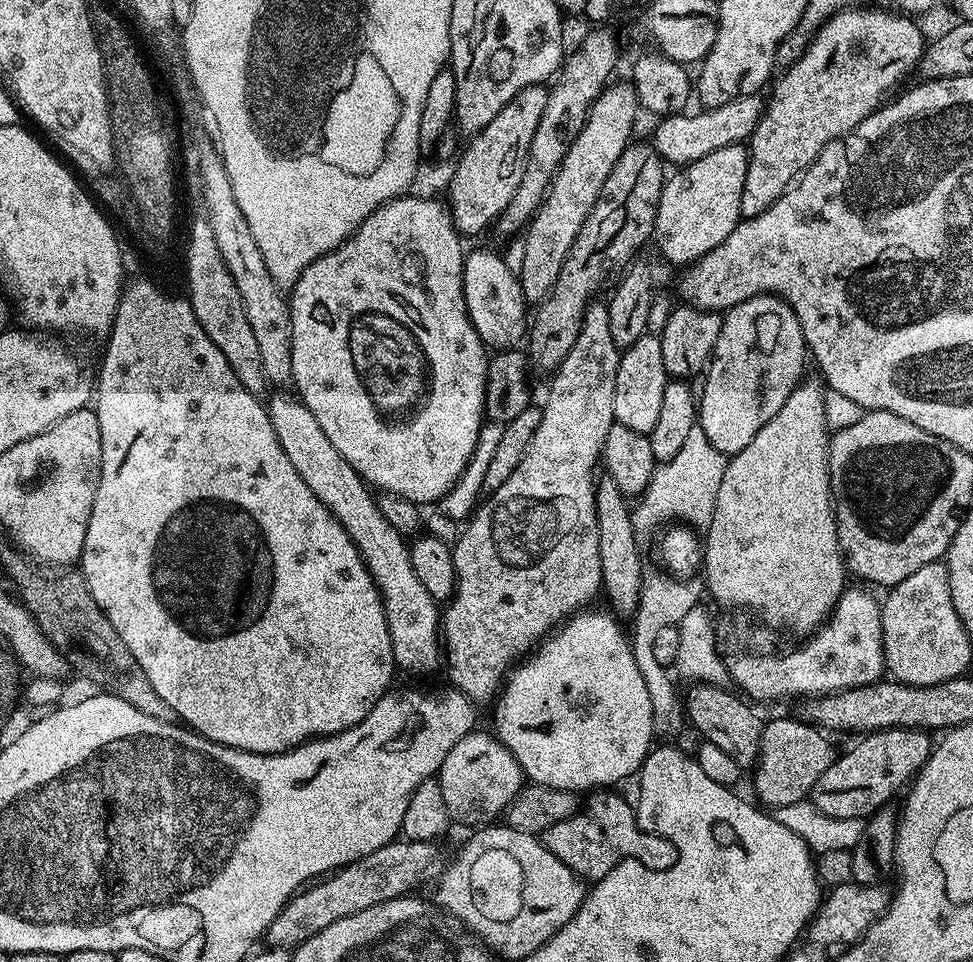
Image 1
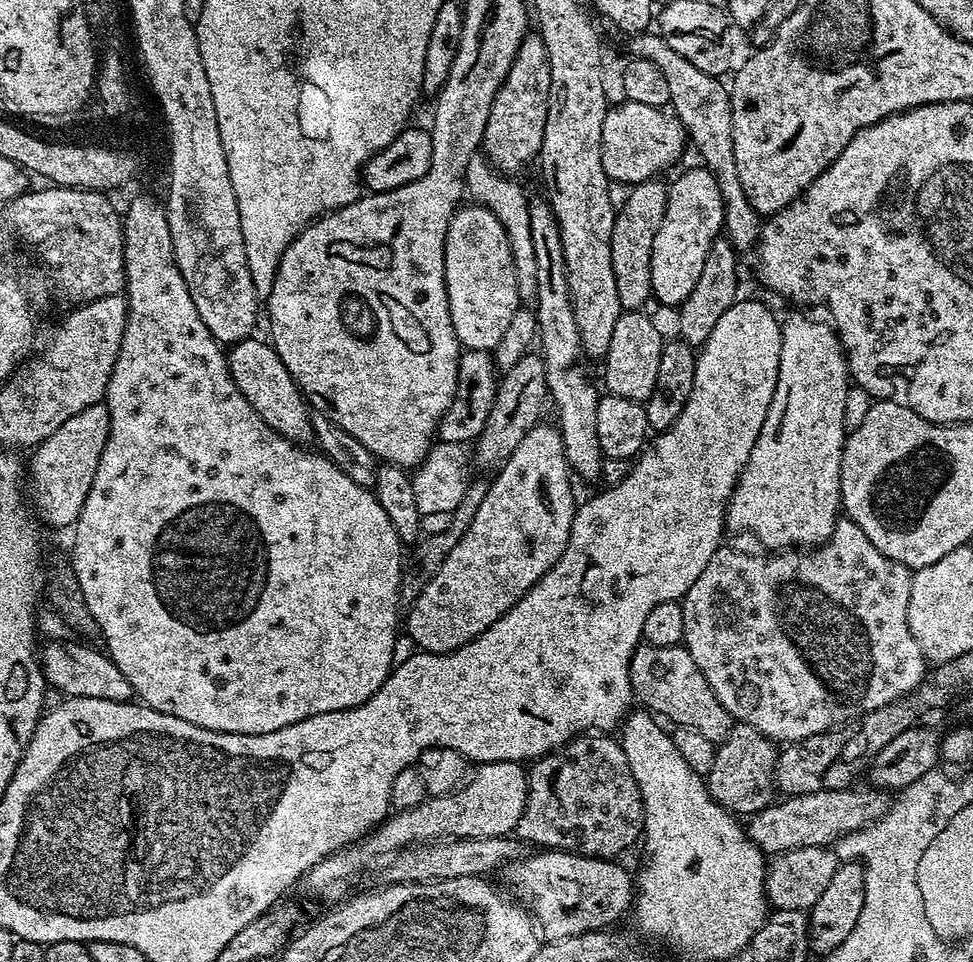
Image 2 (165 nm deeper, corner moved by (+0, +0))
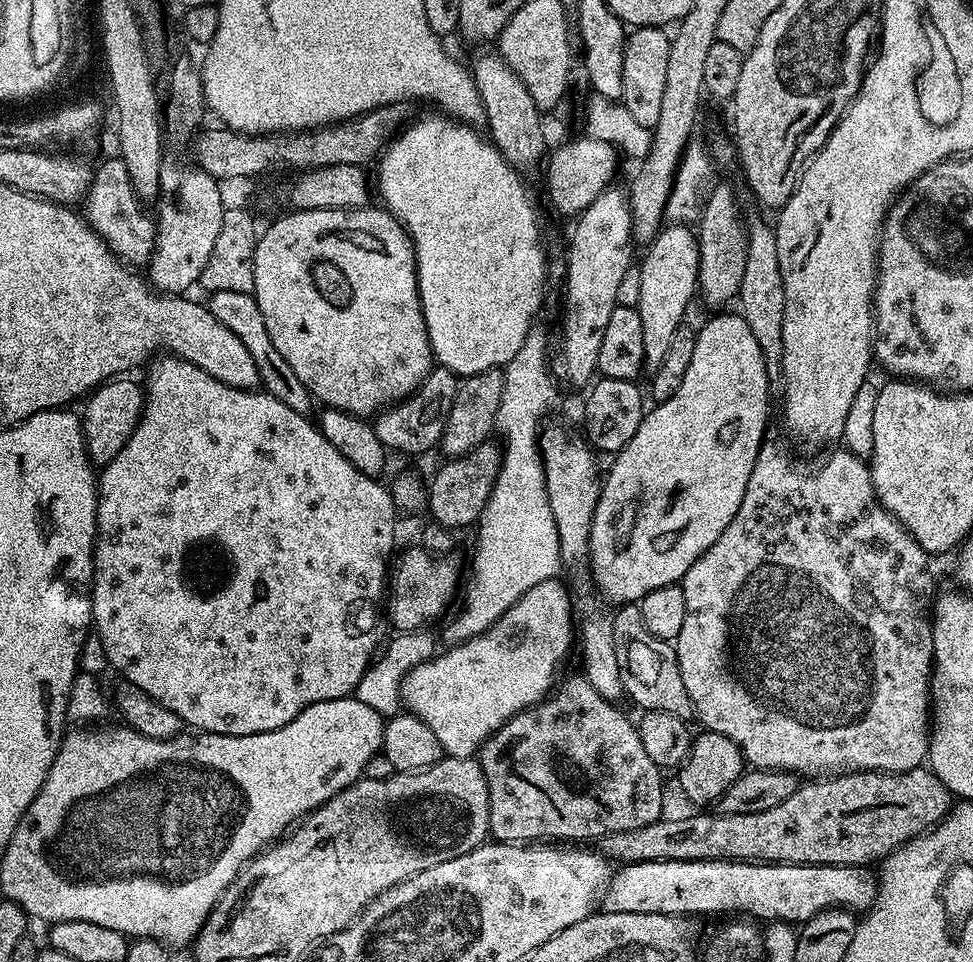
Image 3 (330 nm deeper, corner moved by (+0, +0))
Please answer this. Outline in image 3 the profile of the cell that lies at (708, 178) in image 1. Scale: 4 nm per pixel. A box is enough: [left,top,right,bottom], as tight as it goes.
[640,224,700,374]

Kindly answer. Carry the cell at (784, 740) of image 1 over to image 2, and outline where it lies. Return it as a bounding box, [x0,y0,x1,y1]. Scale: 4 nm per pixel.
[706,723,777,818]

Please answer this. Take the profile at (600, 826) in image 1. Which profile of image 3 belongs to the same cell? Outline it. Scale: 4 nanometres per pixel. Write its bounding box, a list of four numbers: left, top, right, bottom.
[478,674,664,842]

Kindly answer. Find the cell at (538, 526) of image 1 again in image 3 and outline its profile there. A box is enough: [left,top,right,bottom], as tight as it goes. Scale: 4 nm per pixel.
[386,546,461,633]

